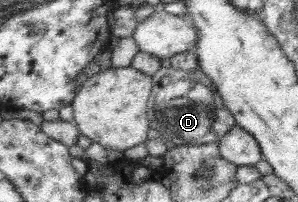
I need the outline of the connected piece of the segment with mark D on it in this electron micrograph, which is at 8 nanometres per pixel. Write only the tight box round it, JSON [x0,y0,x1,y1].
[148,65,237,146]

